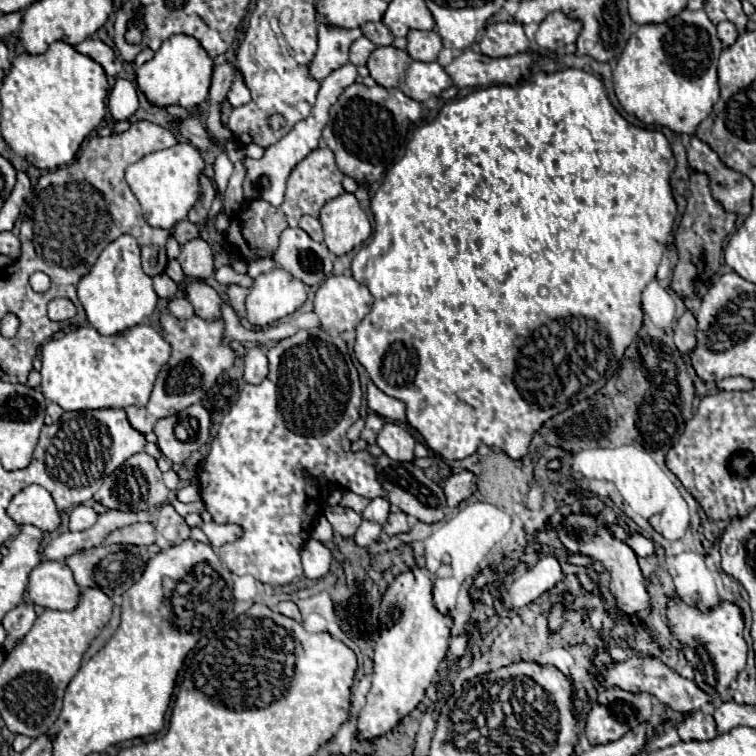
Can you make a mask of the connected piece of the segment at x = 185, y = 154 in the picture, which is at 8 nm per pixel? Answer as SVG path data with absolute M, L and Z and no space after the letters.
M177 144L167 150L159 150L143 156L125 170L125 180L141 204L143 218L153 228L173 228L179 220L187 218L187 212L199 198L199 174L205 162L193 144Z

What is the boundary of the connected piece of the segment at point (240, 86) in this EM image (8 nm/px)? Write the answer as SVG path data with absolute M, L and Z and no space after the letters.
M237 70L235 78L233 78L233 84L231 84L231 90L227 94L227 100L231 102L231 106L241 106L241 104L249 102L249 98L251 98L249 88L243 82L243 74Z

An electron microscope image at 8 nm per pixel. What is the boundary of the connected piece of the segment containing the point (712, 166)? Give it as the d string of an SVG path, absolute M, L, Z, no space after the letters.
M691 136L687 160L695 172L703 172L708 176L712 196L727 212L735 212L739 216L749 214L749 198L753 192L753 184L745 174L726 167L719 160L719 154L711 150L707 142L701 142L697 136Z

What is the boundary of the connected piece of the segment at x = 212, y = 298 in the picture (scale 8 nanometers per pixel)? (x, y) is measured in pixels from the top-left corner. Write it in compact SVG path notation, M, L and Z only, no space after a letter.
M187 280L183 284L183 292L189 298L189 302L193 304L197 316L209 318L209 320L221 316L221 302L223 300L205 282L201 282L201 280Z

